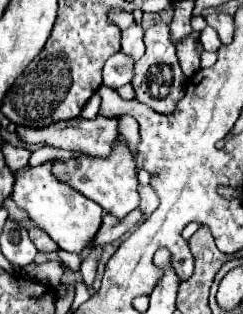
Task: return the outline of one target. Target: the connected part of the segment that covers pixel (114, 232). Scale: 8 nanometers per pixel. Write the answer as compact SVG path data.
M135 209L133 213L129 213L121 221L115 221L115 217L109 217L109 213L105 213L103 215L103 223L101 223L97 235L93 237L93 243L91 245L107 245L107 243L113 243L123 233L127 233L129 229L133 229L141 219L143 219L143 215L141 215L139 209Z

